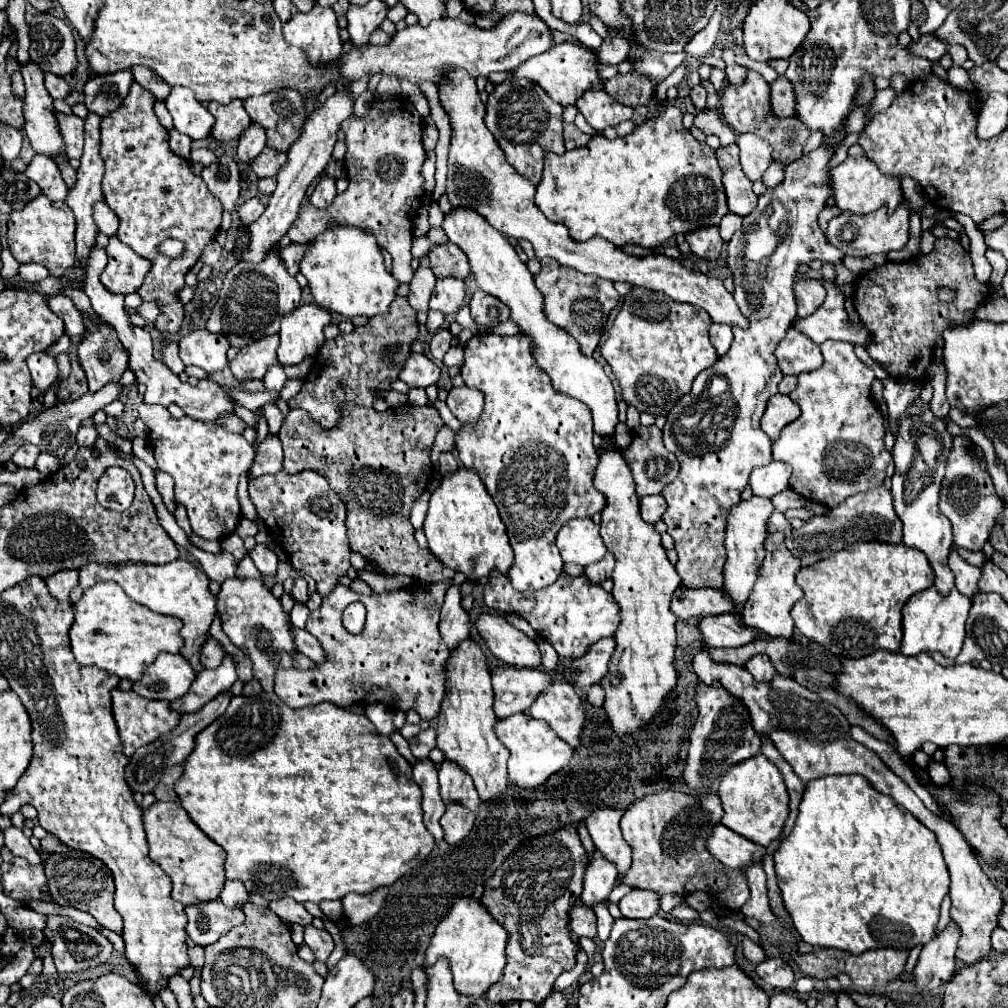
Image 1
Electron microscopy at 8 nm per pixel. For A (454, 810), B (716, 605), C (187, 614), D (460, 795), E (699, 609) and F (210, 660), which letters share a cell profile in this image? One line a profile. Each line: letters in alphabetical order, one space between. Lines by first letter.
A
B E
C
D
F

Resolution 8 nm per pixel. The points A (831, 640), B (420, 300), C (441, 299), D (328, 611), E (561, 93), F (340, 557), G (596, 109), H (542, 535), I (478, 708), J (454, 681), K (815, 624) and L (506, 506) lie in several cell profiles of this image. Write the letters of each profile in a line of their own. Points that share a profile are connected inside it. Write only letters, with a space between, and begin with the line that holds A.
A K
B
C
D
E
F
G
H L
I J

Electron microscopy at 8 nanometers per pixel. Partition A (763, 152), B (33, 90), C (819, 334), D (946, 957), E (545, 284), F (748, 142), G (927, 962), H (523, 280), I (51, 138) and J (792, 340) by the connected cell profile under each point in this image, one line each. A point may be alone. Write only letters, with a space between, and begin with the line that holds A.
A F
B I
C
D G
E
H
J

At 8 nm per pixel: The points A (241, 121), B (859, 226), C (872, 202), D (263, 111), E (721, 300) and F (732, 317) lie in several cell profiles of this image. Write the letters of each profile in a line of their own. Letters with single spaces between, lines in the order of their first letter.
A
B
C
D
E F

